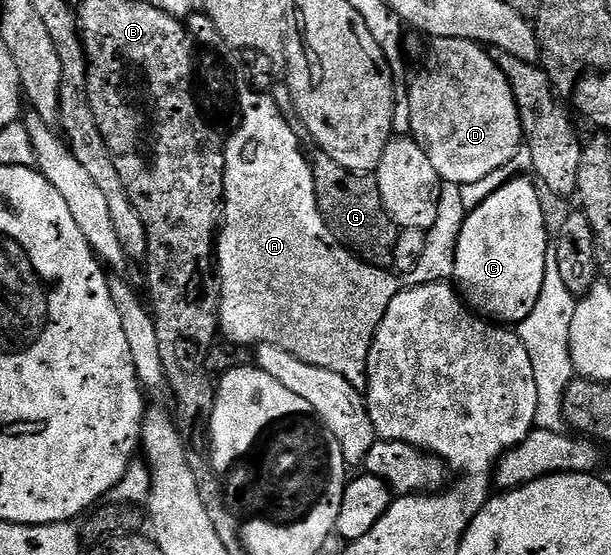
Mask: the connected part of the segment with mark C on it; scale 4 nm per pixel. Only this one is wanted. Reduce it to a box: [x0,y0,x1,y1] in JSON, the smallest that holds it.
[452,177,550,324]

